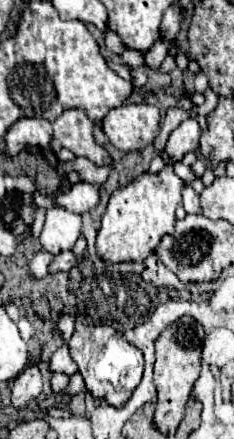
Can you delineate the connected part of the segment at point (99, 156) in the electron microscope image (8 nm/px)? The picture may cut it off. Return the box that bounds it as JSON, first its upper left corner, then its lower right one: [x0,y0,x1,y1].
[52,108,112,164]

